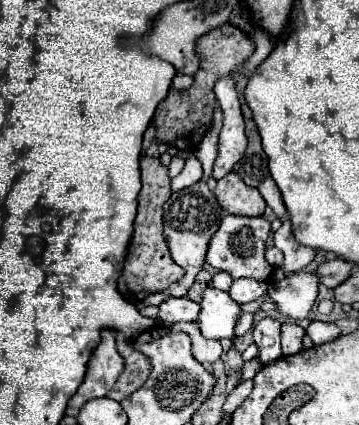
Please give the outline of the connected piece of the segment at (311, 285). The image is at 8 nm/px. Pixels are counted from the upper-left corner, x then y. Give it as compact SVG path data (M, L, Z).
M315 272L289 274L279 282L269 284L269 298L279 306L281 314L291 318L307 318L317 300L319 276Z

